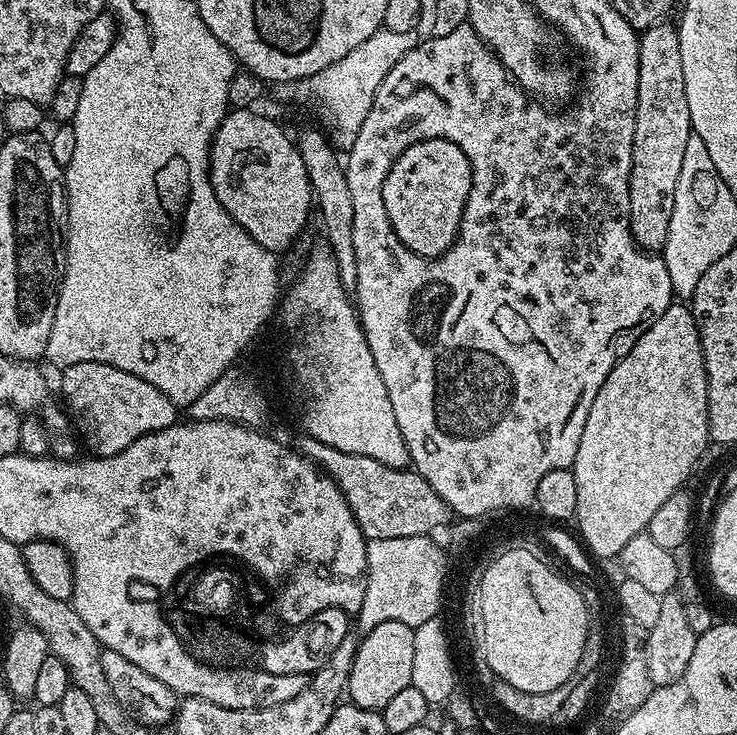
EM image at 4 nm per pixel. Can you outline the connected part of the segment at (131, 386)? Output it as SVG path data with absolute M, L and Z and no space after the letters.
M78 362L59 375L71 427L92 456L113 456L126 450L130 442L177 423L178 405L170 402L158 386L150 386L150 382L138 378L138 374L126 374L118 366L106 366L102 362Z

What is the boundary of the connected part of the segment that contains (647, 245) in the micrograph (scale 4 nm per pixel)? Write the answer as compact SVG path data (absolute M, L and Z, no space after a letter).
M661 22L643 29L639 33L638 46L638 106L636 107L636 121L634 122L634 146L632 147L632 165L630 166L630 226L636 239L636 245L644 251L659 253L666 246L666 234L670 234L670 218L674 215L674 189L678 186L678 174L682 170L682 153L686 150L686 142L693 136L690 122L690 106L686 102L686 77L682 74L682 46L680 45L680 29L675 23Z

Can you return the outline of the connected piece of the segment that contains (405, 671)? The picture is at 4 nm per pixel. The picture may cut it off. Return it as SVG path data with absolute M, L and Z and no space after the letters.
M382 622L359 637L346 689L347 699L351 703L382 710L390 698L409 688L414 670L415 633L416 629L402 622Z

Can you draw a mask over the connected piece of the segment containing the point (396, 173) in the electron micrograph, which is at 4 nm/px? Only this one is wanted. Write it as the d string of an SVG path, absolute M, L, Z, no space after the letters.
M425 138L418 141L417 144L410 144L406 150L402 150L391 165L387 165L384 181L382 182L382 202L384 203L384 212L388 216L390 226L394 230L394 234L398 234L398 238L404 243L410 251L419 256L434 257L440 256L452 245L452 241L456 239L456 234L460 226L460 214L464 210L464 204L468 201L468 191L472 185L472 167L466 158L466 154L462 154L462 150L454 142L449 140L441 140L439 138Z

